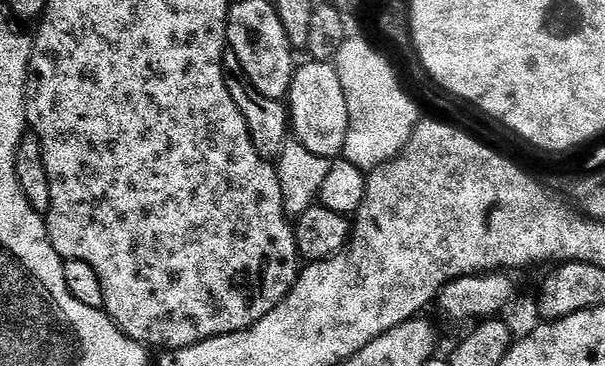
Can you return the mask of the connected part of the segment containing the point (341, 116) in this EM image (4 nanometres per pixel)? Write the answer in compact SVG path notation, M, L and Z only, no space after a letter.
M309 60L304 65L299 64L290 81L286 104L291 125L290 131L298 143L304 145L310 153L315 153L316 156L322 156L325 159L331 160L341 154L344 141L347 140L348 109L344 99L343 86L340 85L339 73L331 62Z

